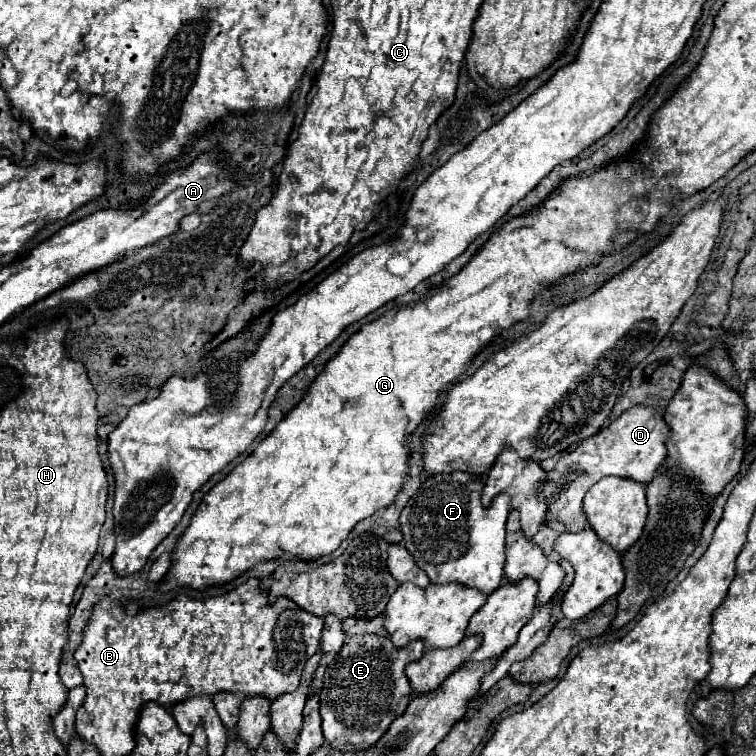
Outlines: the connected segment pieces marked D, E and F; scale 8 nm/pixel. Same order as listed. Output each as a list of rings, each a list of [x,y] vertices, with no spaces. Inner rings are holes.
[[[632,406],[622,416],[618,416],[614,422],[610,422],[598,436],[592,436],[584,442],[580,442],[574,450],[564,454],[552,468],[552,472],[546,472],[542,494],[546,498],[546,524],[552,520],[558,520],[566,526],[568,532],[584,530],[586,518],[582,516],[582,500],[584,494],[604,476],[620,476],[630,478],[640,484],[648,484],[654,474],[660,470],[664,458],[666,458],[666,440],[668,436],[668,424],[664,422],[654,408],[646,406]]]
[[[348,636],[342,652],[326,668],[324,688],[320,692],[320,716],[326,742],[340,752],[372,748],[406,710],[412,692],[404,668],[420,660],[422,654],[424,644],[420,640],[398,650],[386,636]]]
[[[468,472],[438,474],[428,476],[418,492],[408,500],[406,508],[400,514],[400,530],[404,536],[404,546],[414,558],[414,562],[428,574],[432,584],[462,584],[490,596],[502,584],[502,564],[504,564],[504,536],[506,520],[510,514],[510,498],[498,494],[490,508],[484,508],[480,502],[480,492],[484,488],[482,478],[470,476]]]

